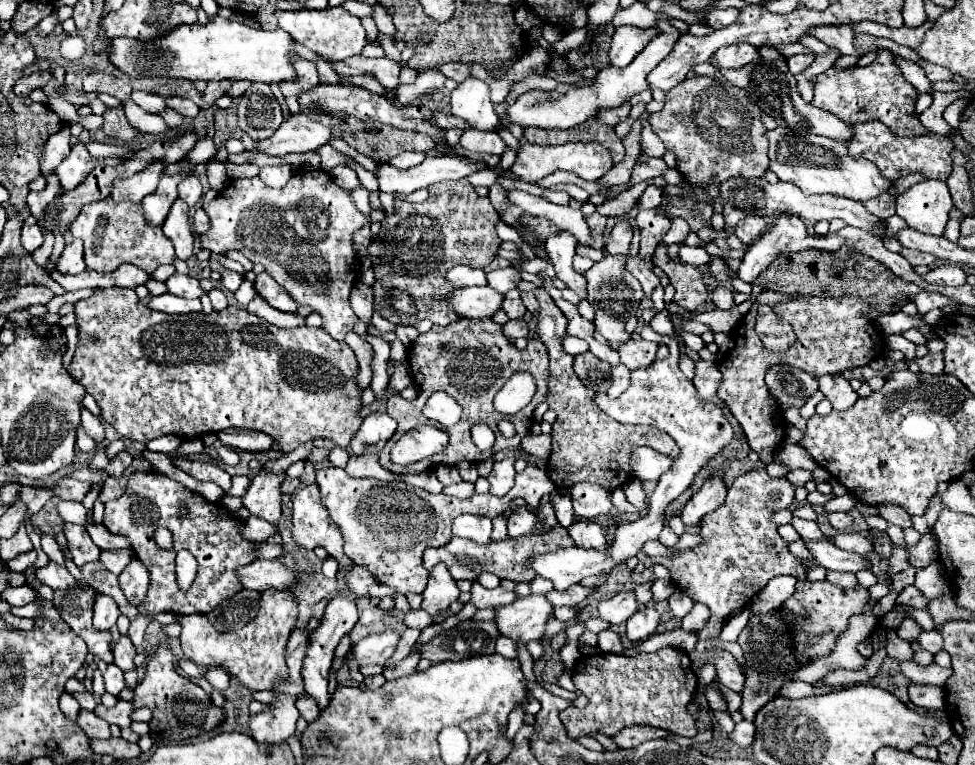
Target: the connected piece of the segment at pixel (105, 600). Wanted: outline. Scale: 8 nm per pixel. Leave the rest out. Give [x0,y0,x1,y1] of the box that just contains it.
[93,595,119,631]

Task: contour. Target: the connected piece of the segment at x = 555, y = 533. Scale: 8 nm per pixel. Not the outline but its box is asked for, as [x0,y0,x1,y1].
[423,523,573,583]

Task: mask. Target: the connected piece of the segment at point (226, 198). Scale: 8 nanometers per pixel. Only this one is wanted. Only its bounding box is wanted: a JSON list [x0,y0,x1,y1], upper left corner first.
[201,171,371,341]

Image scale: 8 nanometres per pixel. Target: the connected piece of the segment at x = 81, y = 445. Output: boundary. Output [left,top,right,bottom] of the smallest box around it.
[76,425,96,451]

